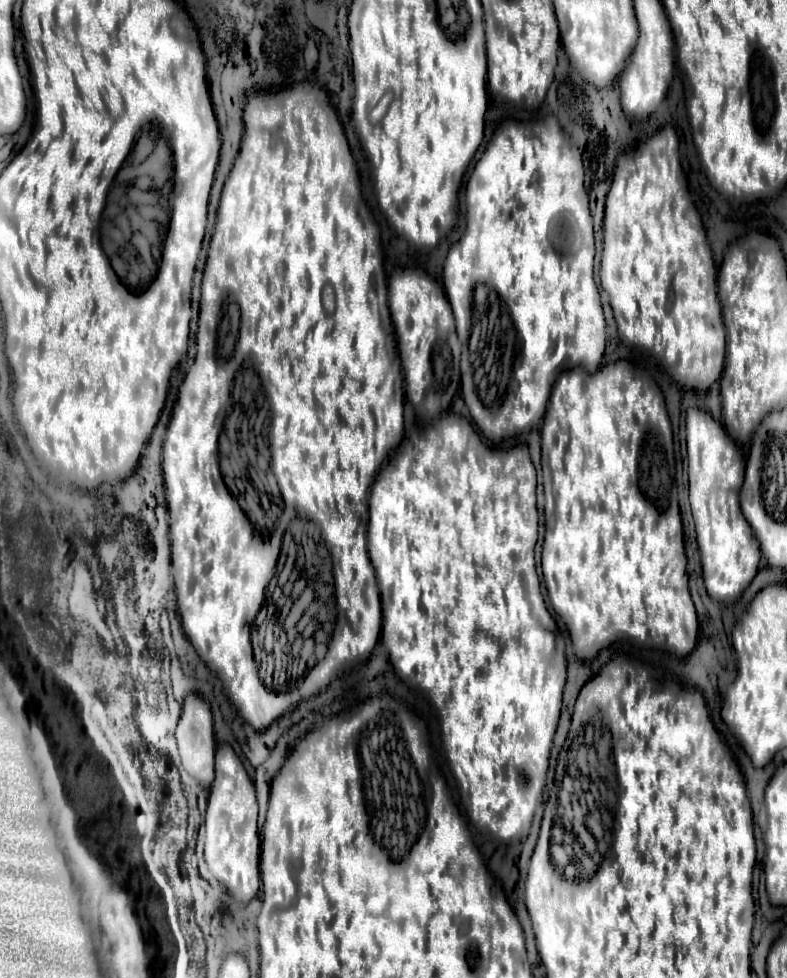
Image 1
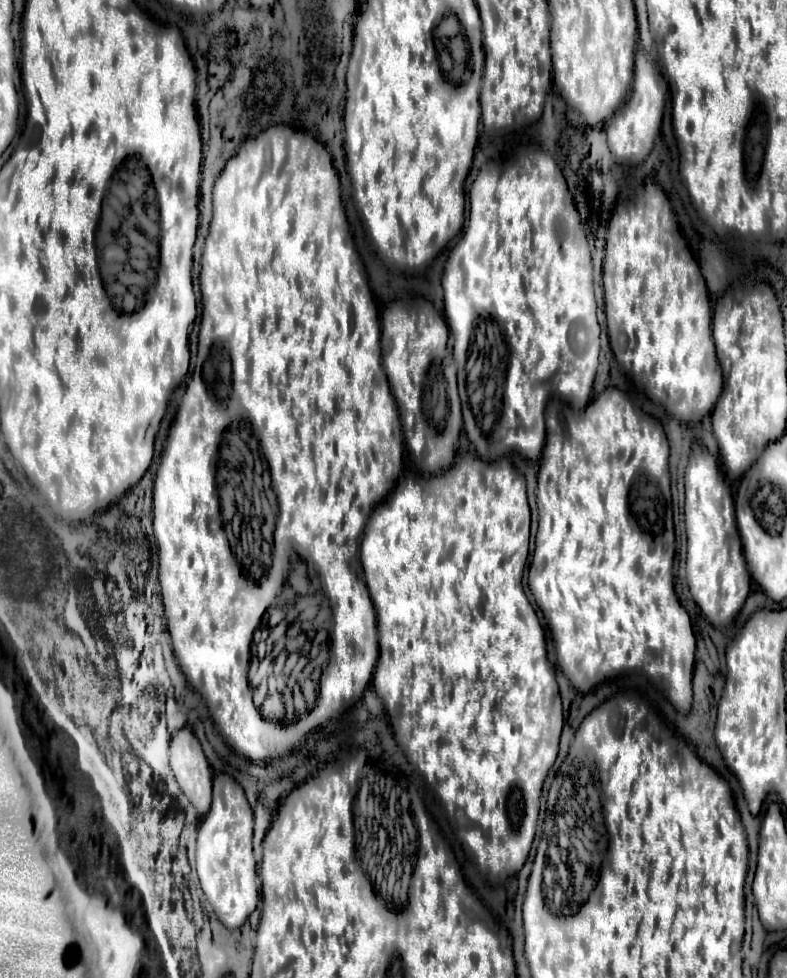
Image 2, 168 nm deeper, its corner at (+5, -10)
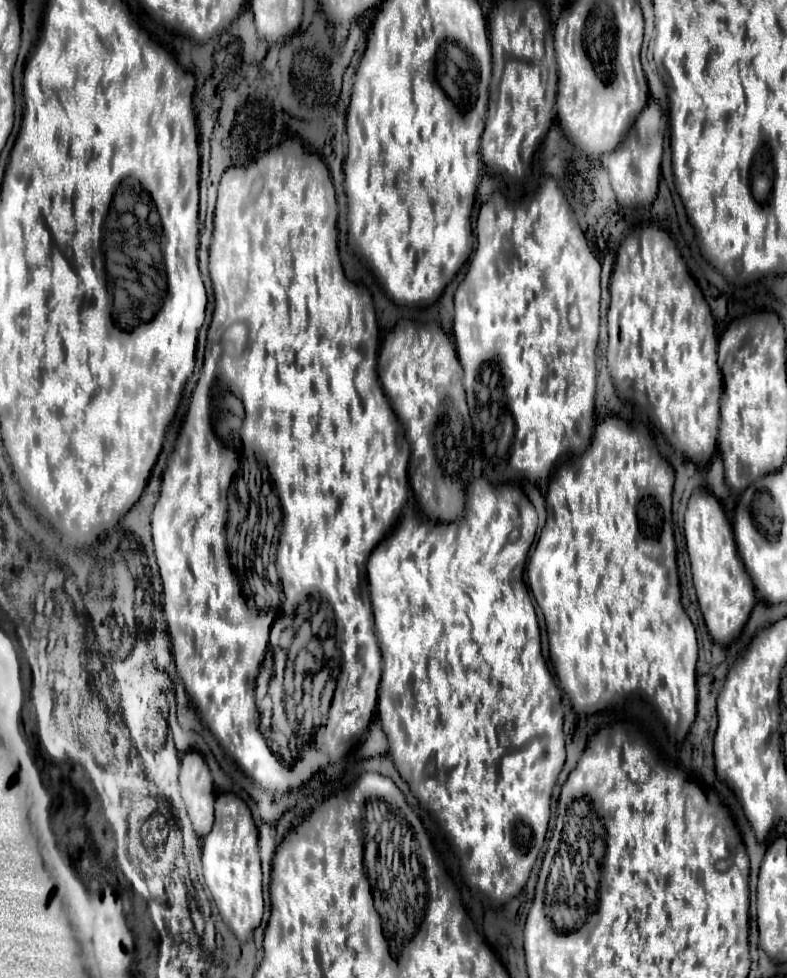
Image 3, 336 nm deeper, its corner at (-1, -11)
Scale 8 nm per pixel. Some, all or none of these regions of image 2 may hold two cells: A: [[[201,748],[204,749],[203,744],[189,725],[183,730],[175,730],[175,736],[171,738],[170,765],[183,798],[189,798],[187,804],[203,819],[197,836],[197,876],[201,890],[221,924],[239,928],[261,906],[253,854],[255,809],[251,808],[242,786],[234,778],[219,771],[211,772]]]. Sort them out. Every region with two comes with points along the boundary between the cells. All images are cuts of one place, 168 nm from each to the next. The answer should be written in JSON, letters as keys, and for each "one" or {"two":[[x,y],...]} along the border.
{"A":{"two":[[215,772],[211,780],[211,803],[208,811],[201,817]]}}

